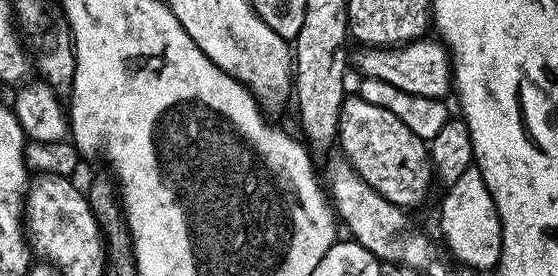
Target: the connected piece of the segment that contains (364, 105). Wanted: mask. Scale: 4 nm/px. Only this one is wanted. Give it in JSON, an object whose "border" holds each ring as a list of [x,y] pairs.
{"border":[[[345,97],[340,113],[339,142],[344,148],[343,155],[358,174],[396,206],[411,208],[418,205],[434,183],[429,143],[410,132],[394,112],[380,108],[370,100]]]}

